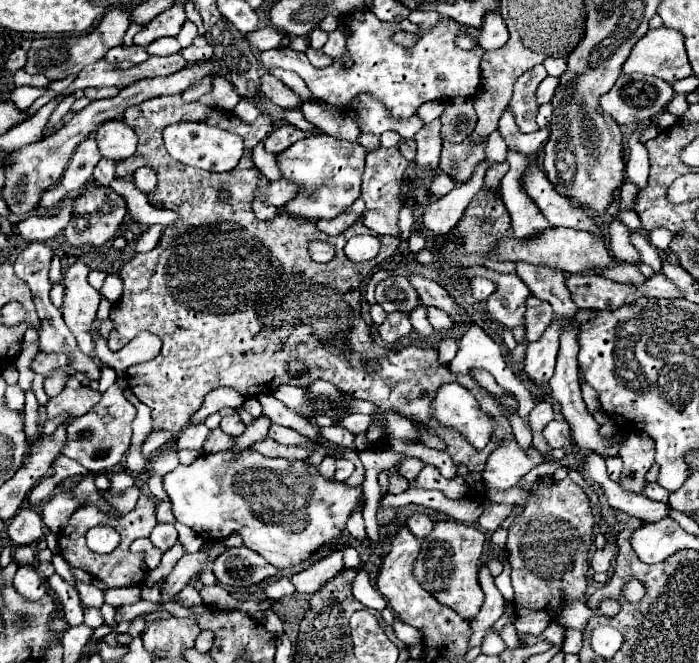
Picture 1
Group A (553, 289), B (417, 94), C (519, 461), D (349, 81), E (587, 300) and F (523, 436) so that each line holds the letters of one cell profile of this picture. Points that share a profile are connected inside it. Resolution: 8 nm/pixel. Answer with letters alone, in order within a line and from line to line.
A
B D
C
E
F

